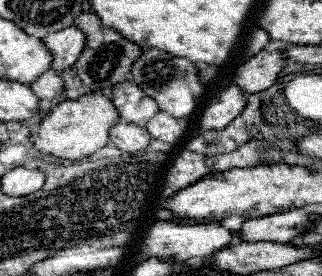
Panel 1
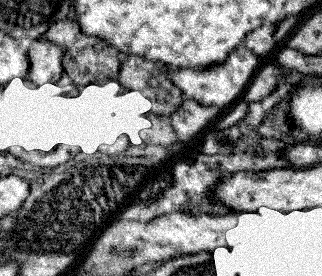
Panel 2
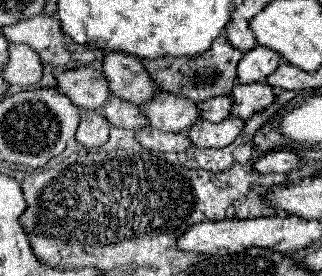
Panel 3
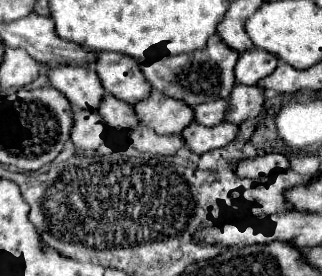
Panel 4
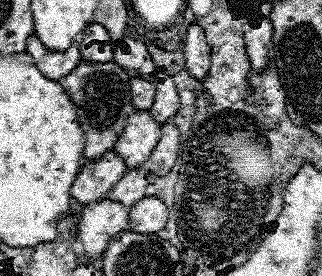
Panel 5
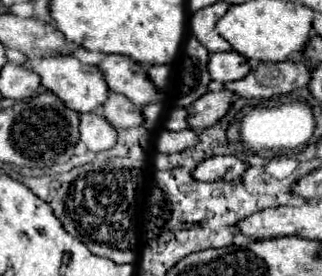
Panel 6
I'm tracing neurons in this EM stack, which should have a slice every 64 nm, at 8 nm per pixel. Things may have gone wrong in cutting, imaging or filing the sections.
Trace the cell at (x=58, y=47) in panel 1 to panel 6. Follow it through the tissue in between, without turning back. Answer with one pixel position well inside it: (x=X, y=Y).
(x=17, y=82)

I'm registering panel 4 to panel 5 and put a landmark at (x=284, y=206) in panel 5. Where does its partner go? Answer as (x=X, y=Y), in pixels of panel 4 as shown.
(x=101, y=265)

